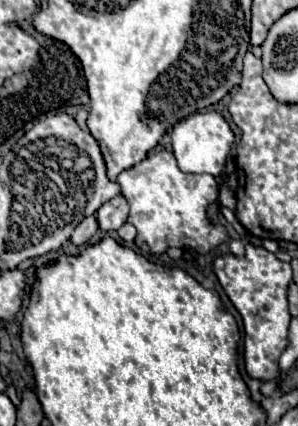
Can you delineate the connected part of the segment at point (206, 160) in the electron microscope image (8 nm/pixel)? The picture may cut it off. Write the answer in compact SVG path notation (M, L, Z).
M196 112L180 120L172 128L172 148L182 172L192 174L212 174L218 178L220 188L226 184L226 158L234 144L234 132L220 112Z

